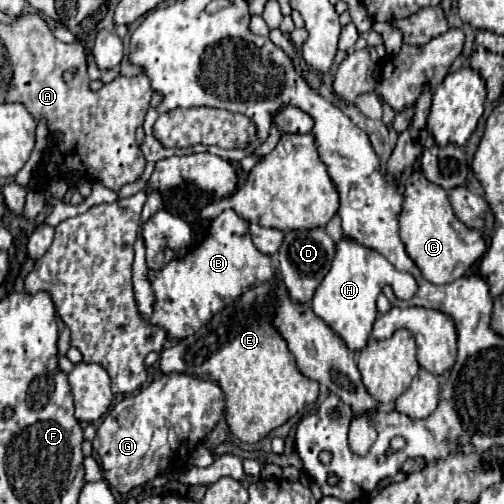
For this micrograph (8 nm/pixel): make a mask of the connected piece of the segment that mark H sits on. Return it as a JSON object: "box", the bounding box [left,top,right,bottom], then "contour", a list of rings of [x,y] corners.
{"box":[311,238,415,350],"contour":[[[341,238],[335,244],[331,268],[313,294],[311,308],[347,342],[351,350],[363,350],[377,318],[375,300],[385,284],[391,284],[395,288],[395,294],[403,300],[409,300],[415,294],[415,278],[411,274],[397,272],[395,268],[391,268],[391,264],[379,252],[361,246],[351,238]]]}

